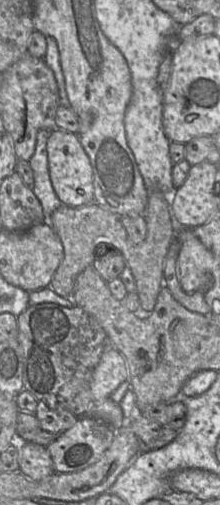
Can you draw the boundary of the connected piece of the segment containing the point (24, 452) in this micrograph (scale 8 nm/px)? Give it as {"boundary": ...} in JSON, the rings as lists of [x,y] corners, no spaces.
{"boundary":[[[28,442],[19,447],[20,471],[29,479],[42,480],[55,472],[47,447]]]}

